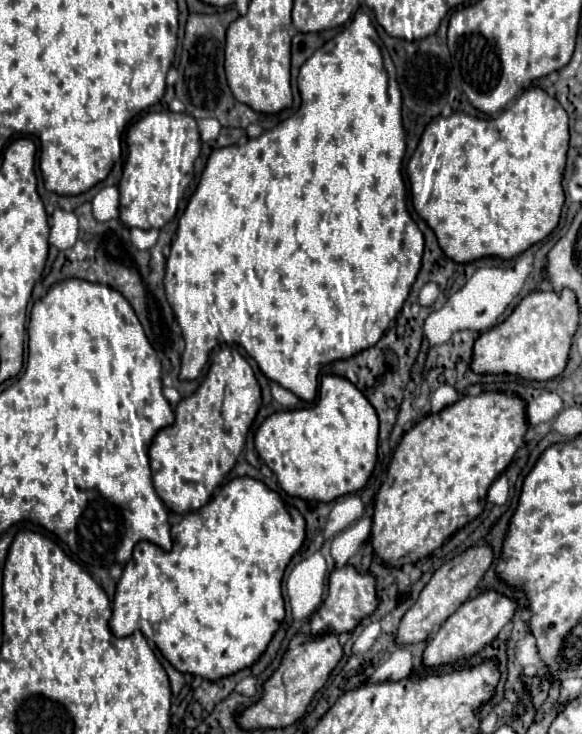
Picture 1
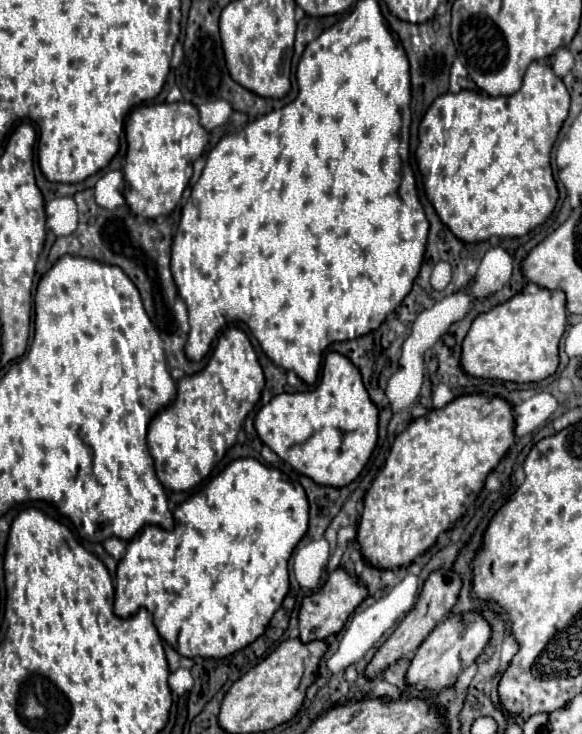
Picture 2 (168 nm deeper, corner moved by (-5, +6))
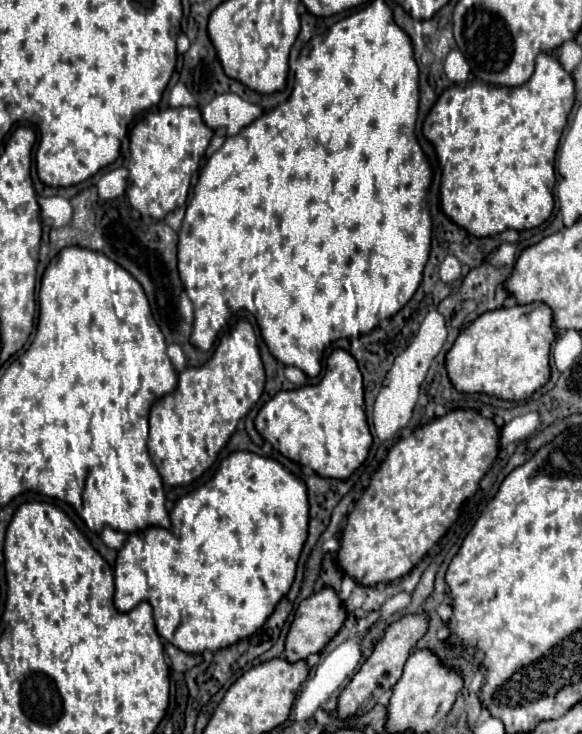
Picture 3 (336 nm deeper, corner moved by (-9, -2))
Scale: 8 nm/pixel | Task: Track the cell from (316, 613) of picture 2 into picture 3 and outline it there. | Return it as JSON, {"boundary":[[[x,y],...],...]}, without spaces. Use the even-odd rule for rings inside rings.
{"boundary":[[[322,588],[320,592],[302,600],[290,624],[290,632],[286,636],[286,660],[298,662],[298,660],[306,660],[310,654],[320,652],[342,630],[346,616],[348,614],[346,614],[344,602],[340,600],[334,588]]]}

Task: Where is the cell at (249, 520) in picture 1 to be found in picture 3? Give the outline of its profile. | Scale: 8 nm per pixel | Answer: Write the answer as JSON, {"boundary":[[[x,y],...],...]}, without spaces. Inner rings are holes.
{"boundary":[[[232,452],[228,458],[222,460],[216,476],[210,482],[206,482],[204,486],[192,490],[190,494],[186,494],[184,498],[180,498],[176,502],[174,510],[170,511],[172,524],[170,530],[164,530],[164,528],[146,528],[142,532],[134,532],[134,534],[128,536],[126,544],[122,546],[122,550],[118,552],[118,558],[116,558],[116,568],[114,568],[114,576],[116,576],[114,606],[120,612],[130,612],[140,602],[152,602],[154,622],[156,622],[158,634],[164,640],[168,640],[170,644],[174,644],[176,648],[180,648],[182,652],[186,652],[186,654],[198,654],[198,652],[204,652],[204,650],[218,652],[222,648],[228,648],[228,646],[236,644],[238,640],[250,638],[270,618],[270,614],[274,612],[276,604],[286,596],[286,592],[290,590],[290,586],[294,582],[296,564],[298,564],[302,546],[304,546],[306,536],[308,536],[308,520],[310,520],[308,512],[310,512],[310,506],[308,506],[306,484],[302,480],[294,478],[280,462],[276,462],[272,458],[256,456],[252,452]]]}

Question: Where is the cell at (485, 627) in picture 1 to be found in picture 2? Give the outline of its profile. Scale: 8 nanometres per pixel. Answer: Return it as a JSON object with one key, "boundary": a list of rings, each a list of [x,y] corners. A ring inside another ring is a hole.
{"boundary":[[[468,612],[464,616],[458,616],[458,614],[448,616],[426,636],[426,640],[416,650],[404,678],[406,686],[420,692],[432,692],[432,694],[452,686],[458,674],[462,674],[470,664],[476,662],[480,652],[486,648],[488,638],[490,638],[490,626],[480,614]]]}

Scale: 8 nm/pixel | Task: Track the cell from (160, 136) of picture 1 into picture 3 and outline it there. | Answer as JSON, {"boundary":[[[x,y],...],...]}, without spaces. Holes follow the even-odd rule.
{"boundary":[[[168,108],[148,112],[130,132],[128,162],[128,202],[142,216],[164,220],[172,210],[184,206],[188,198],[190,178],[198,170],[200,160],[214,132],[202,122],[198,108]]]}

